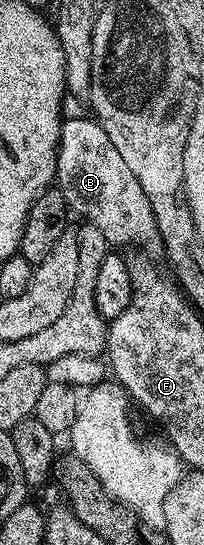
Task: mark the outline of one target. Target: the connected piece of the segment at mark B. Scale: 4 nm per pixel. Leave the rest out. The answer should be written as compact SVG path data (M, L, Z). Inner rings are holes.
M66 119L61 126L61 137L57 143L57 175L55 177L55 187L61 191L63 198L69 203L70 209L74 213L77 212L88 223L96 226L102 234L105 235L106 241L113 246L121 246L117 244L134 244L137 248L149 248L152 244L158 243L157 223L155 222L155 214L151 210L151 202L147 202L147 194L143 194L143 186L139 186L139 178L135 178L135 174L131 174L131 169L127 167L127 162L123 162L123 157L119 155L119 150L115 150L115 142L111 142L111 138L107 138L107 134L103 130L103 126L97 123L96 119L89 120L69 120Z

